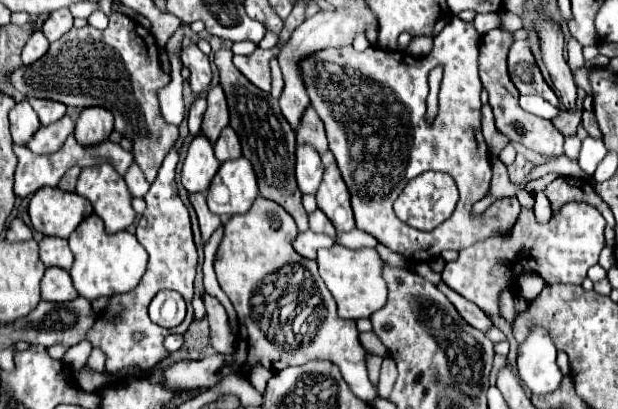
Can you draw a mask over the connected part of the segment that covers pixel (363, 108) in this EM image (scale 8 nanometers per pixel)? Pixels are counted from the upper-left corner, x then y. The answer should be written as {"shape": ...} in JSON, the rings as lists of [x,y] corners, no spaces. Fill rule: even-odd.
{"shape":[[[454,16],[452,22],[446,24],[433,38],[432,51],[422,60],[414,58],[408,52],[398,52],[398,50],[386,52],[382,48],[366,48],[364,52],[356,52],[352,46],[346,46],[346,48],[322,50],[320,54],[314,54],[302,62],[302,78],[310,96],[310,104],[314,106],[316,112],[320,112],[320,118],[326,126],[330,152],[334,154],[336,164],[352,196],[356,228],[372,234],[380,244],[384,244],[392,252],[402,254],[412,264],[430,262],[438,258],[442,250],[462,250],[480,240],[486,240],[496,232],[504,232],[504,230],[508,232],[520,214],[520,204],[516,198],[500,198],[484,214],[472,216],[472,204],[488,194],[490,178],[492,178],[488,146],[480,130],[482,82],[478,78],[478,48],[480,48],[480,36],[476,34],[474,24]],[[438,64],[444,66],[444,78],[438,94],[440,110],[432,126],[428,126],[424,120],[426,96],[428,96],[428,72]],[[426,170],[440,170],[450,174],[460,190],[460,202],[456,204],[456,212],[454,212],[456,216],[450,216],[444,224],[436,226],[432,232],[420,232],[404,224],[392,210],[392,204],[398,198],[398,194],[404,190],[404,186]]]}

